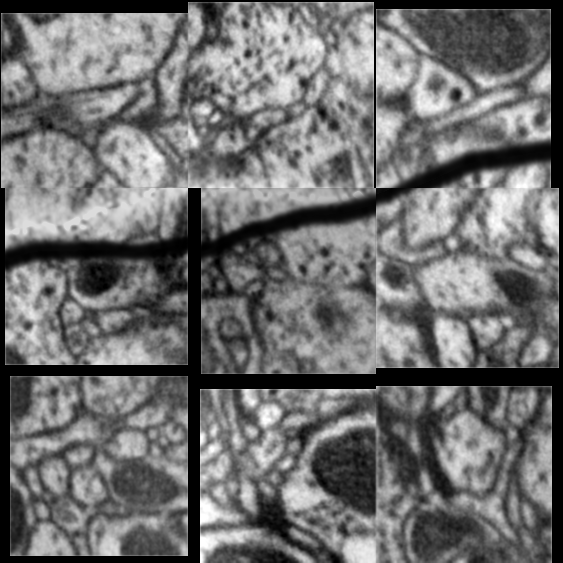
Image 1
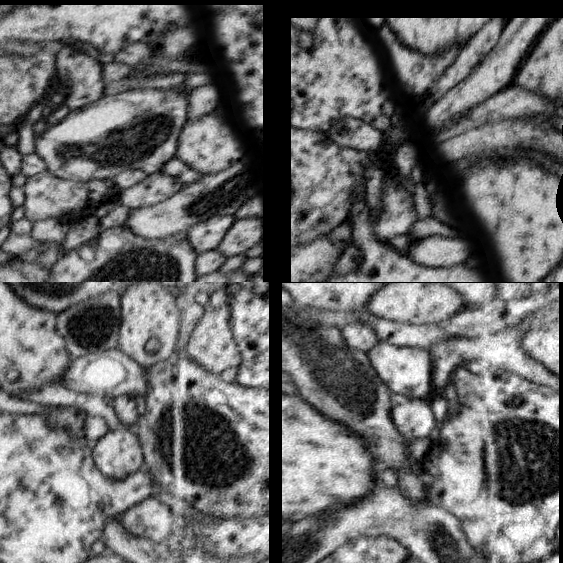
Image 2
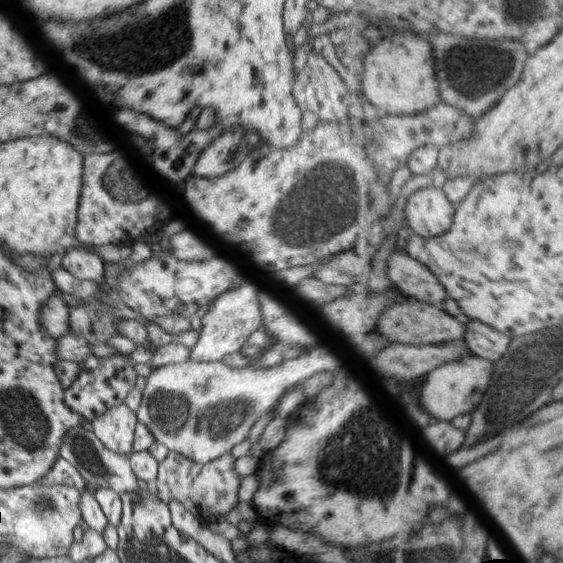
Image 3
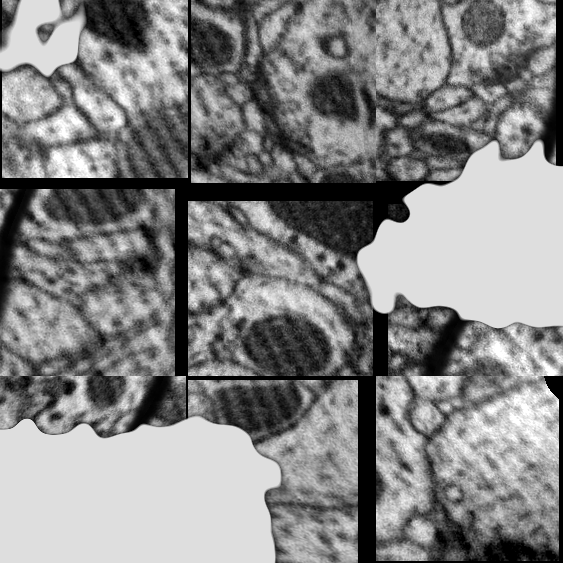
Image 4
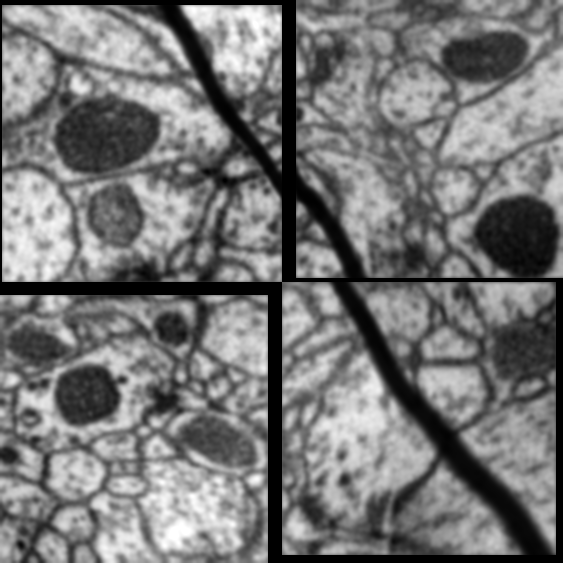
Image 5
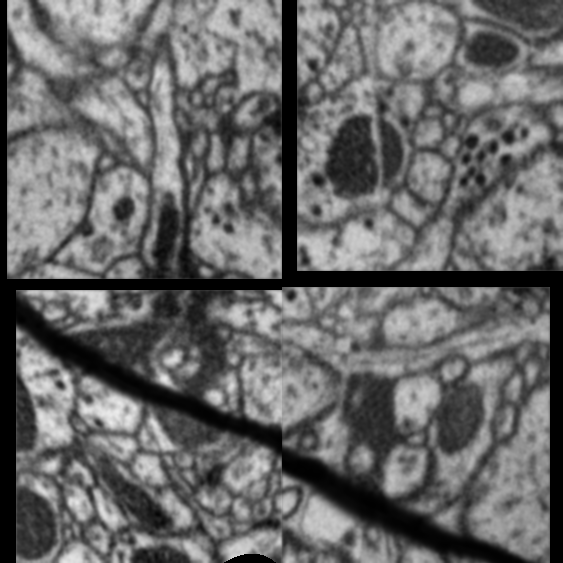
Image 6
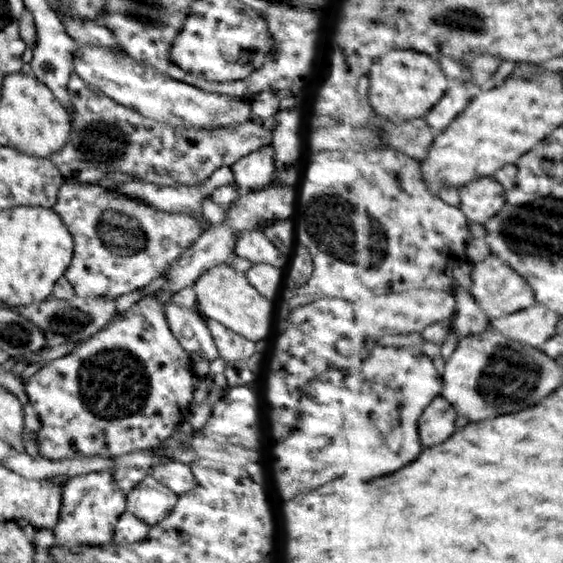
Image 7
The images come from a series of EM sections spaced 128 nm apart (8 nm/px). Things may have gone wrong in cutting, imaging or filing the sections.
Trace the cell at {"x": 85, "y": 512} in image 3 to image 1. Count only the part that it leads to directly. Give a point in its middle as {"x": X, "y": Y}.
{"x": 55, "y": 476}

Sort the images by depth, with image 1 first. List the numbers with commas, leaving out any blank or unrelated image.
1, 6, 2, 3, 4, 5, 7

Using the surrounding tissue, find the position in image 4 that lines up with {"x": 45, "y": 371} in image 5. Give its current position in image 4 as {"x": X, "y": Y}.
{"x": 437, "y": 167}

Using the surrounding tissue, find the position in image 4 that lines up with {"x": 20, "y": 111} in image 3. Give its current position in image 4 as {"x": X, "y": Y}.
{"x": 207, "y": 326}

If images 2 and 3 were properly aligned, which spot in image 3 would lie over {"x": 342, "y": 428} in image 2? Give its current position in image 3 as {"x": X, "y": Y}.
{"x": 505, "y": 450}

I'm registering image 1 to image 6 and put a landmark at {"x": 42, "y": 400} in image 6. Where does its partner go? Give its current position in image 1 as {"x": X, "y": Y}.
{"x": 44, "y": 387}

